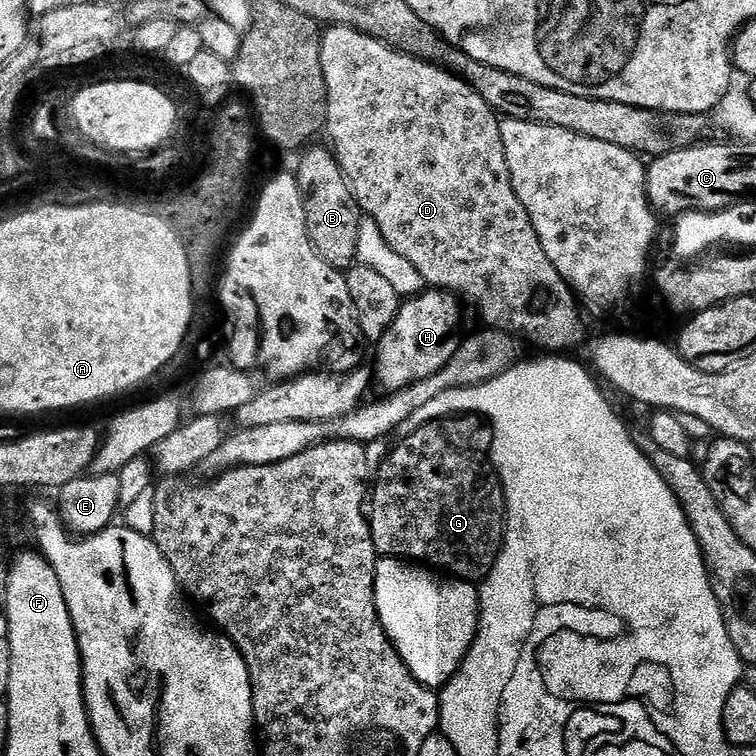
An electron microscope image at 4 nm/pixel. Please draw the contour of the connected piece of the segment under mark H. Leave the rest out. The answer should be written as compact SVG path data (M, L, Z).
M432 288L403 301L394 322L375 345L375 383L381 384L389 394L438 374L459 346L459 336L456 336L462 322L461 307L459 297L444 289Z

